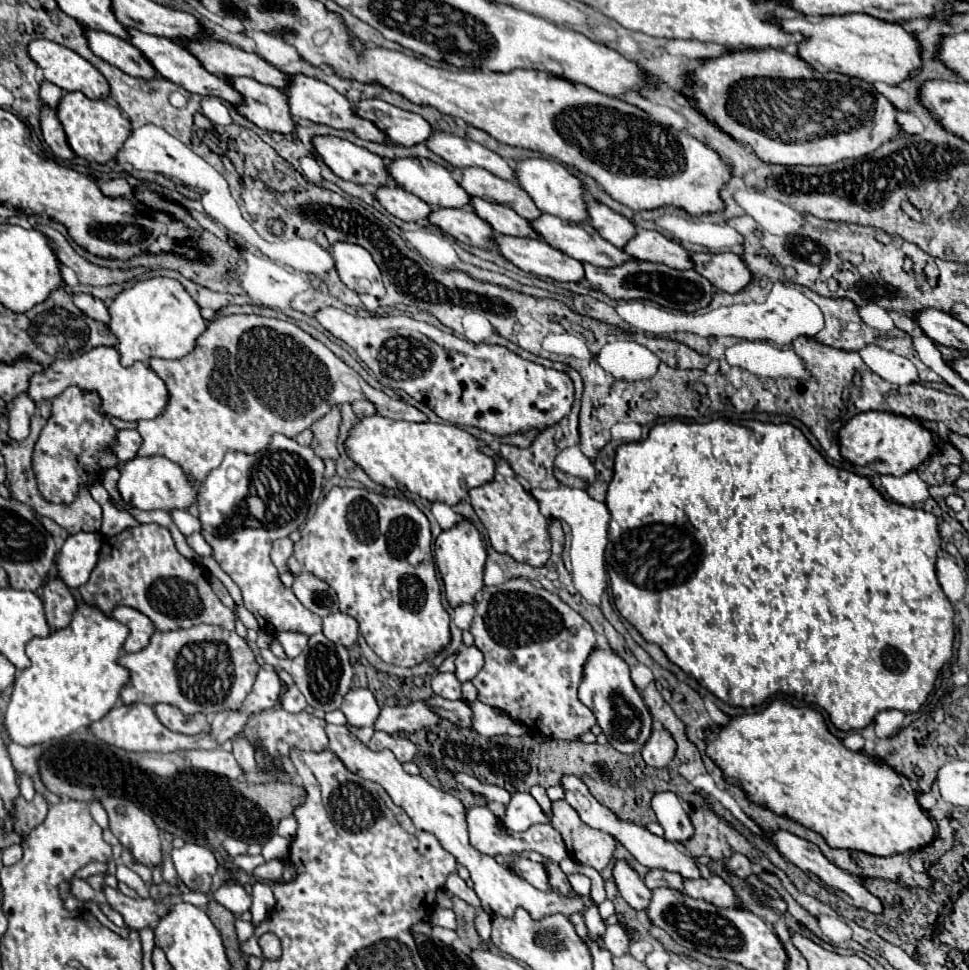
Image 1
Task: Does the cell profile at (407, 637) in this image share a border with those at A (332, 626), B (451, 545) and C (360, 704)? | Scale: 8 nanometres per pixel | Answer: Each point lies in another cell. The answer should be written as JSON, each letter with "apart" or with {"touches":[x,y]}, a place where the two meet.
{"A":{"touches":[353,618]},"B":{"touches":[433,554]},"C":"apart"}

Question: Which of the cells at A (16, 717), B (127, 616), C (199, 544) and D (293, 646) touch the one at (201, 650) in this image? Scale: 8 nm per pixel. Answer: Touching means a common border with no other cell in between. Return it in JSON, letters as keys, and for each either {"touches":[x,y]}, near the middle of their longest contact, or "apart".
{"A":{"touches":[127,677]},"B":{"touches":[142,648]},"C":"apart","D":"apart"}

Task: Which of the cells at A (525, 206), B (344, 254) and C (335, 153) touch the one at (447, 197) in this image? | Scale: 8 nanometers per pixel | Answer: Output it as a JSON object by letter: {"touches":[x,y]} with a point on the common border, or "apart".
{"A":{"touches":[462,188]},"B":"apart","C":{"touches":[388,174]}}

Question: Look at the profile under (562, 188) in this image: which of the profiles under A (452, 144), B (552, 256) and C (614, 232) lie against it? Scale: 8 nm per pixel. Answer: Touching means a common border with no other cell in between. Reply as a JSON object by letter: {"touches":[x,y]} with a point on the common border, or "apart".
{"A":{"touches":[511,172]},"B":"apart","C":{"touches":[586,212]}}

